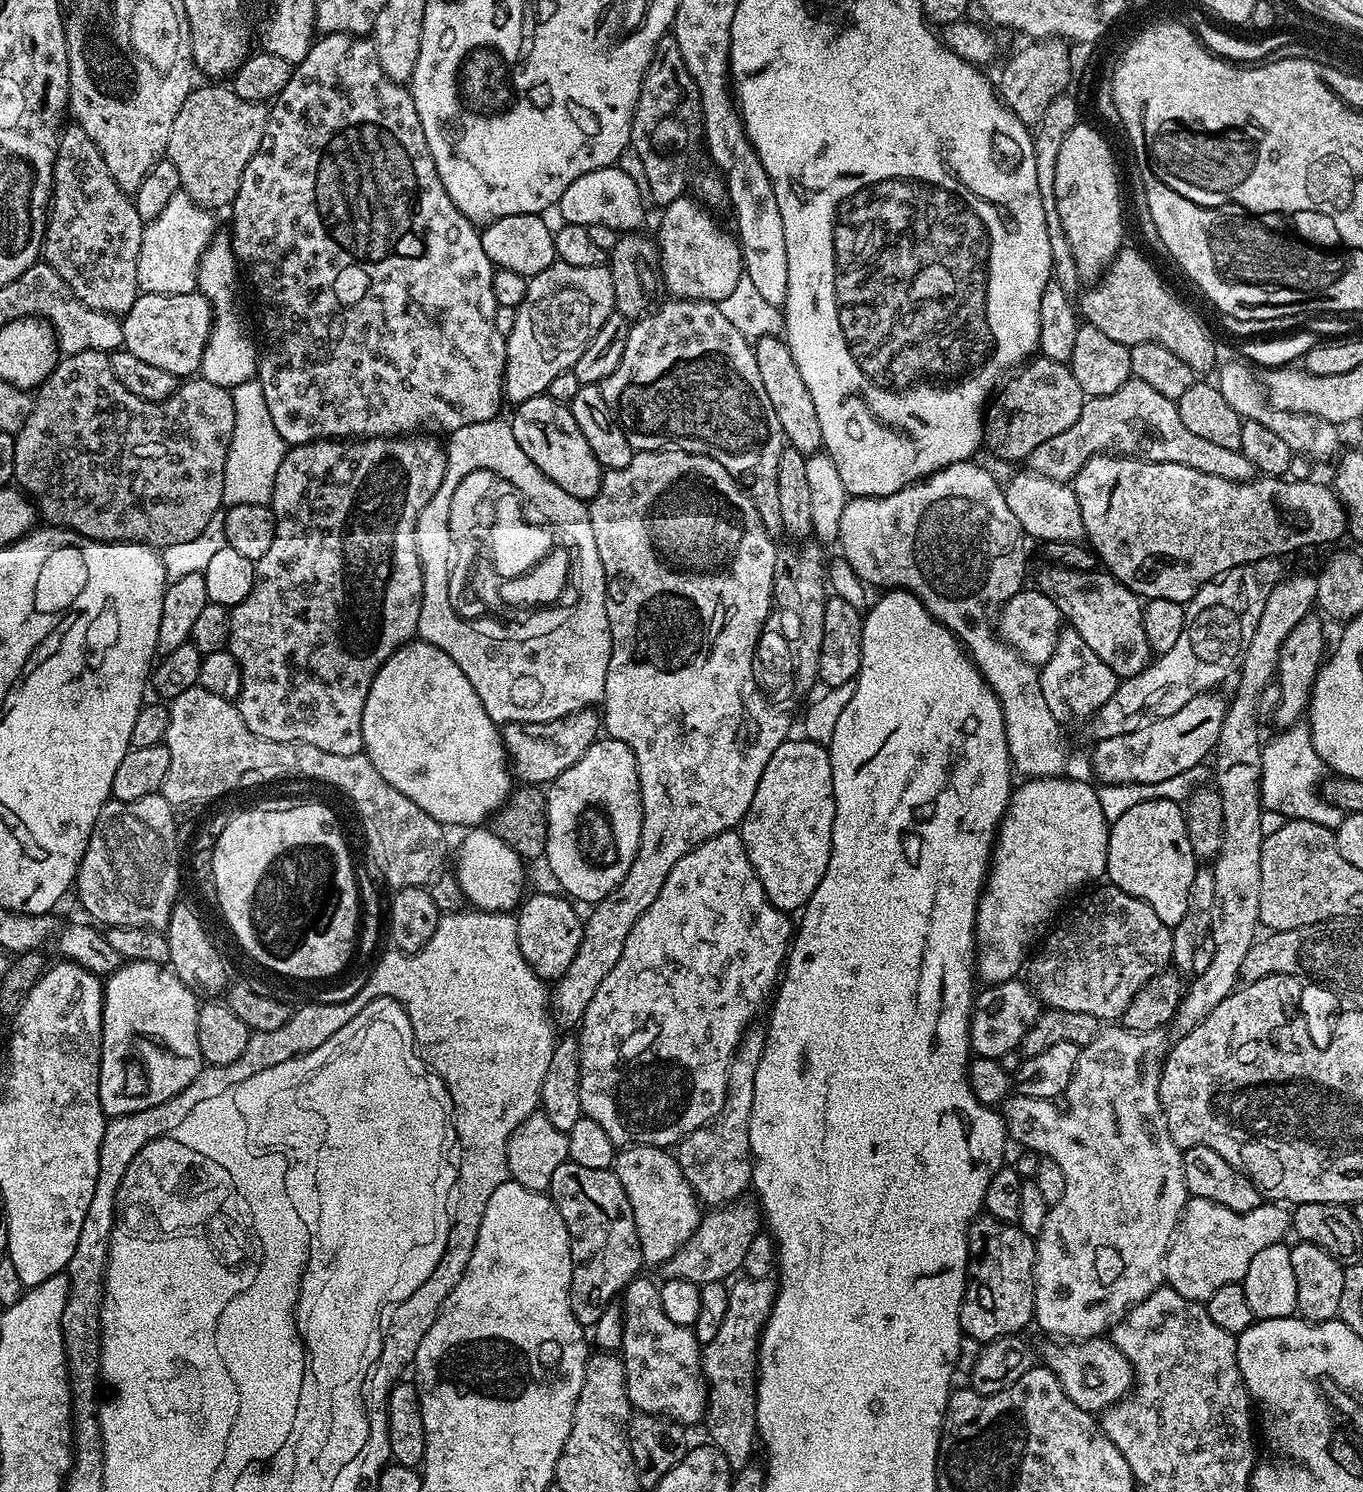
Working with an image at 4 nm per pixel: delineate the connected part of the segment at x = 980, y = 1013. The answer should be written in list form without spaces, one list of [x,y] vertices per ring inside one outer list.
[[[1023,979],[1007,980],[1001,984],[981,987],[972,1001],[970,1017],[970,1042],[976,1056],[1000,1060],[1006,1054],[1017,1051],[1028,1028],[1036,1021],[1042,1011],[1037,995]]]

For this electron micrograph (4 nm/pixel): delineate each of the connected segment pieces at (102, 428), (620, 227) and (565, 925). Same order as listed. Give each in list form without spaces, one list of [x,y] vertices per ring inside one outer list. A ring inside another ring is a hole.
[[[86,350],[82,354],[65,356],[65,360],[63,357],[55,370],[44,379],[44,383],[35,389],[30,418],[26,418],[23,426],[14,433],[16,441],[12,475],[15,483],[30,497],[35,511],[43,519],[45,516],[49,525],[69,528],[79,536],[101,540],[107,544],[144,544],[147,548],[163,550],[202,535],[206,524],[216,512],[221,511],[224,504],[226,454],[230,450],[230,438],[234,434],[234,398],[231,391],[222,386],[214,386],[214,382],[206,382],[202,378],[188,378],[177,387],[174,394],[170,394],[170,398],[162,402],[146,402],[138,398],[138,394],[130,394],[130,390],[126,390],[126,386],[122,386],[122,382],[114,378],[114,370],[110,370],[108,361],[109,353]]]
[[[619,166],[590,170],[590,174],[574,178],[574,182],[566,186],[566,194],[562,194],[558,205],[559,219],[563,223],[587,224],[597,229],[613,228],[616,234],[637,231],[644,220],[644,208],[646,202],[638,194],[638,186],[634,186],[630,174],[623,172]]]
[[[536,892],[518,908],[518,946],[526,962],[545,982],[555,982],[570,970],[570,962],[574,962],[574,954],[578,954],[578,946],[584,937],[584,920],[576,913],[577,905],[567,895],[559,895]]]

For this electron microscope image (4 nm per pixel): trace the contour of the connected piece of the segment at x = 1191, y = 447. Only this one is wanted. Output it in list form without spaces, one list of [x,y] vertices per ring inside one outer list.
[[[1135,378],[1118,386],[1114,394],[1085,399],[1078,422],[1074,422],[1070,430],[1062,430],[1062,434],[1050,438],[1050,442],[1042,442],[1042,446],[1028,455],[1026,464],[1033,472],[1046,478],[1072,482],[1090,458],[1105,454],[1190,466],[1194,470],[1202,470],[1202,474],[1231,480],[1250,480],[1257,475],[1256,467],[1246,454],[1240,450],[1226,450],[1226,446],[1198,438],[1198,434],[1192,433],[1182,423],[1175,400],[1158,394],[1158,390]]]

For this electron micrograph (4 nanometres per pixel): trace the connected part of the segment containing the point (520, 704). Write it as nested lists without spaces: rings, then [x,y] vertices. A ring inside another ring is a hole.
[[[497,418],[495,420],[487,420],[486,422],[474,422],[474,426],[462,426],[462,430],[451,433],[446,440],[446,451],[448,454],[448,469],[444,475],[442,486],[434,494],[434,498],[430,498],[430,502],[426,502],[426,506],[420,515],[424,522],[426,522],[426,534],[430,534],[430,540],[426,540],[426,546],[416,544],[418,546],[418,554],[420,555],[420,565],[424,571],[424,593],[422,594],[422,602],[420,603],[420,613],[418,614],[418,626],[416,631],[419,639],[426,641],[430,646],[438,646],[438,650],[442,650],[442,654],[450,654],[450,658],[454,658],[454,663],[458,665],[458,670],[462,670],[462,674],[466,674],[466,678],[470,678],[470,686],[474,686],[474,694],[478,694],[478,698],[482,698],[482,706],[486,706],[486,714],[490,714],[490,718],[497,722],[504,724],[537,724],[538,722],[550,722],[554,718],[562,718],[569,716],[575,712],[581,712],[583,708],[591,708],[599,705],[604,698],[604,687],[606,686],[606,670],[610,666],[610,654],[612,653],[612,639],[610,638],[610,622],[606,618],[606,574],[602,570],[602,558],[598,558],[598,546],[594,542],[594,530],[590,526],[590,514],[588,513],[588,506],[585,501],[580,500],[576,503],[576,510],[578,516],[572,516],[570,522],[566,524],[558,524],[556,522],[555,528],[563,536],[564,541],[568,544],[577,544],[580,548],[579,552],[556,552],[552,558],[544,560],[544,604],[520,604],[520,606],[474,606],[470,608],[470,614],[453,614],[452,609],[449,607],[450,599],[448,592],[448,567],[451,562],[451,555],[449,547],[444,548],[440,534],[445,533],[445,517],[448,512],[449,495],[456,488],[457,481],[460,477],[473,467],[492,467],[497,471],[504,472],[504,476],[509,476],[509,479],[515,480],[516,484],[523,489],[525,499],[528,500],[528,515],[537,520],[540,516],[539,503],[544,500],[544,479],[546,474],[542,474],[542,470],[538,470],[538,466],[534,466],[534,462],[530,462],[530,458],[526,458],[526,454],[522,451],[522,446],[518,446],[518,438],[514,438],[514,430],[511,423],[507,419]],[[438,534],[438,548],[434,548],[428,542],[434,542],[432,536]],[[472,628],[496,628],[496,638],[500,640],[532,640],[532,644],[496,644],[496,640],[484,640],[484,636],[476,636],[476,632],[472,632]]]

